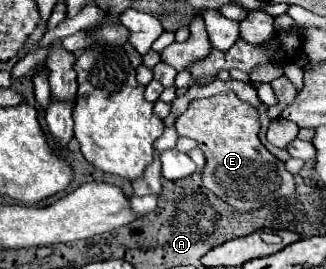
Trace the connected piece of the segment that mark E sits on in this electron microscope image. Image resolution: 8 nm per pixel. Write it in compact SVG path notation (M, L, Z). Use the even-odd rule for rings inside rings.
M233 91L191 101L187 111L175 121L175 129L179 135L197 141L205 153L203 185L237 211L263 207L295 191L295 179L285 169L285 163L273 157L257 137L261 129L257 109L241 101Z

